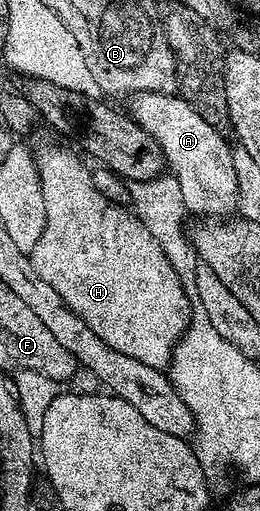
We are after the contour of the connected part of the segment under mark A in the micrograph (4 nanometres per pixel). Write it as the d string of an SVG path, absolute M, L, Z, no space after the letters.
M146 91L130 96L129 115L134 121L145 129L161 147L166 159L166 166L178 184L181 185L182 196L188 212L195 217L227 217L238 208L239 194L237 193L237 176L233 170L232 144L223 140L224 132L218 127L209 125L193 105L189 105L178 94L165 91Z

